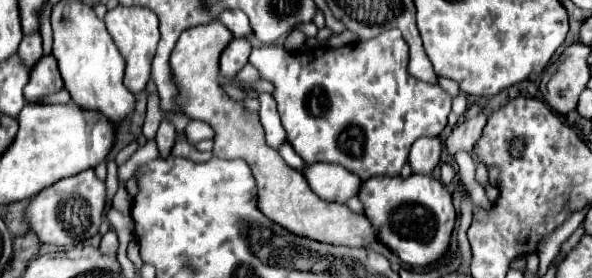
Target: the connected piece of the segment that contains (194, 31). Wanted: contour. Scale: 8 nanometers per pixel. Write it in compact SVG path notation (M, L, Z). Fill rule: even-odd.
M219 21L209 25L191 27L181 33L171 57L171 75L177 87L175 105L189 117L203 121L213 127L213 155L219 159L243 159L251 167L251 173L257 183L257 205L259 211L275 221L281 227L287 227L291 233L333 243L333 245L349 245L363 247L375 241L375 231L365 219L365 215L357 215L349 211L345 205L327 203L317 197L301 171L291 169L275 149L271 149L265 141L263 125L259 121L259 113L245 109L243 101L231 99L223 87L217 83L219 77L219 55L231 39L231 31L225 29Z

